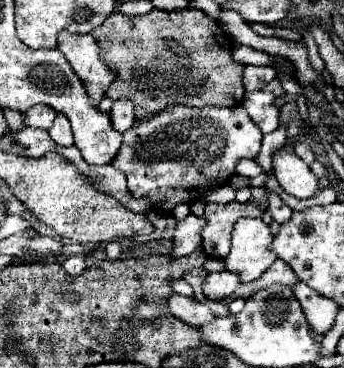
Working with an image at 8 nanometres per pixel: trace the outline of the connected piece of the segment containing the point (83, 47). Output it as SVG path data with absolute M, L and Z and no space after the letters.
M64 31L58 35L58 49L84 83L90 103L98 105L100 99L104 97L106 87L112 83L114 73L110 73L106 63L100 59L100 47L94 41L94 37L72 35Z

